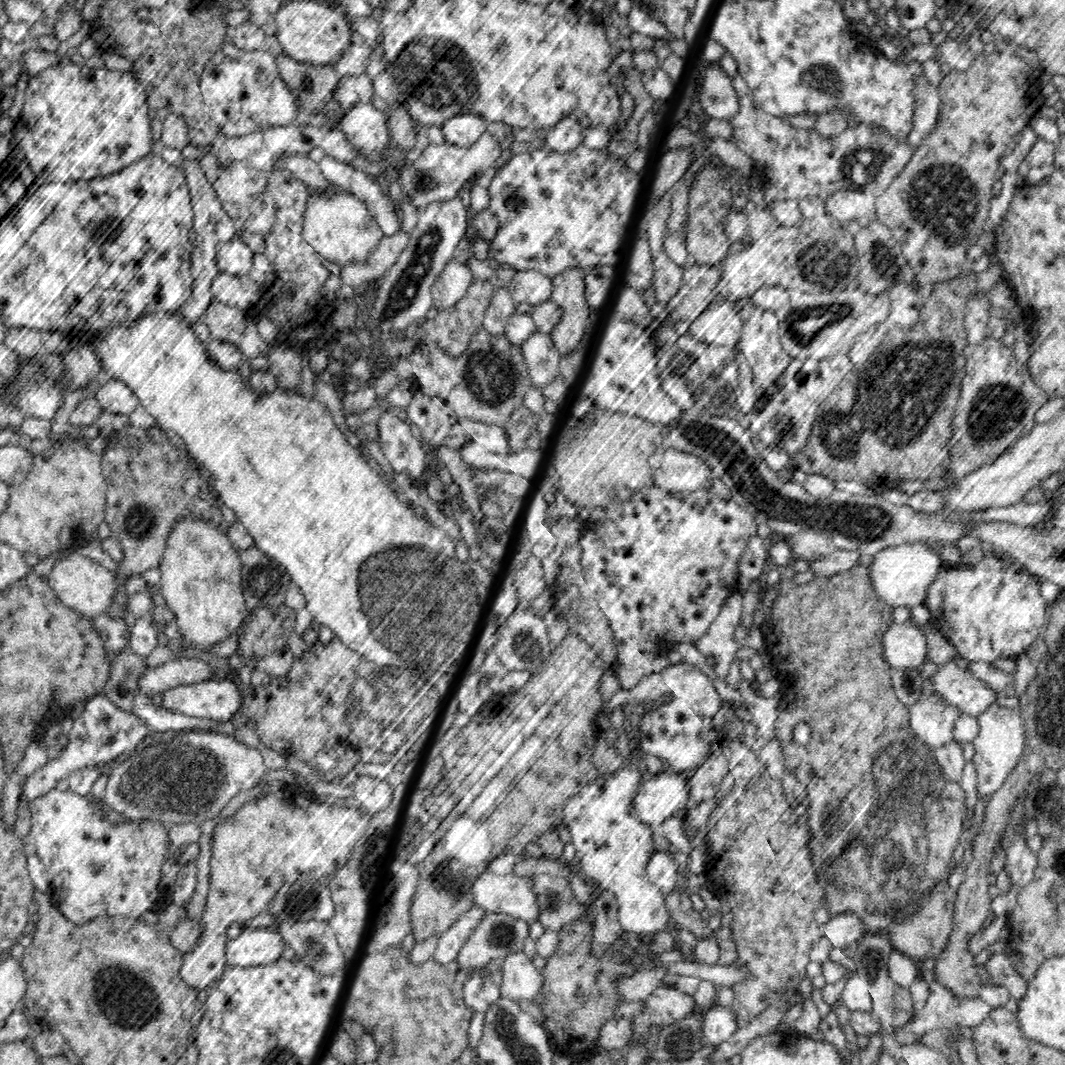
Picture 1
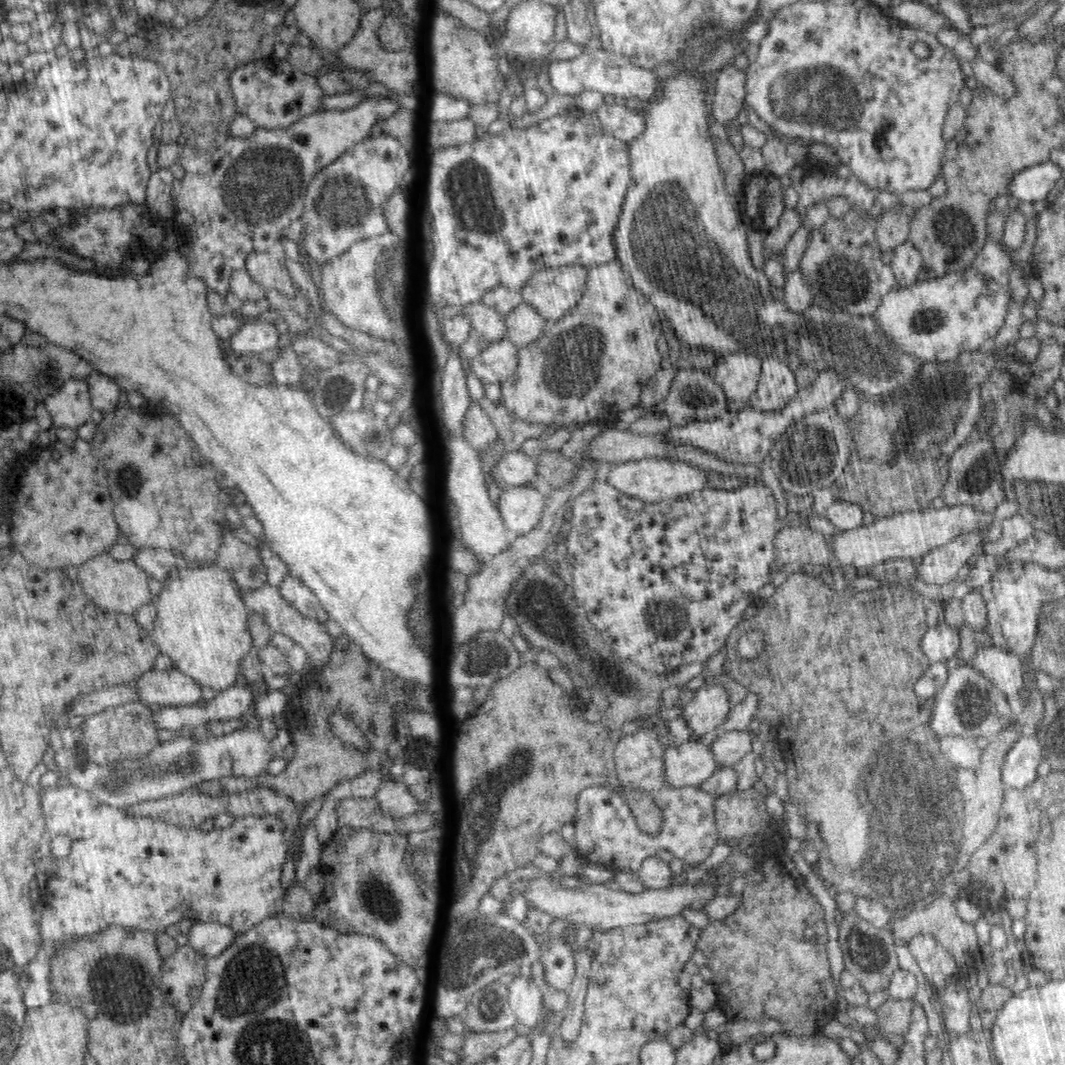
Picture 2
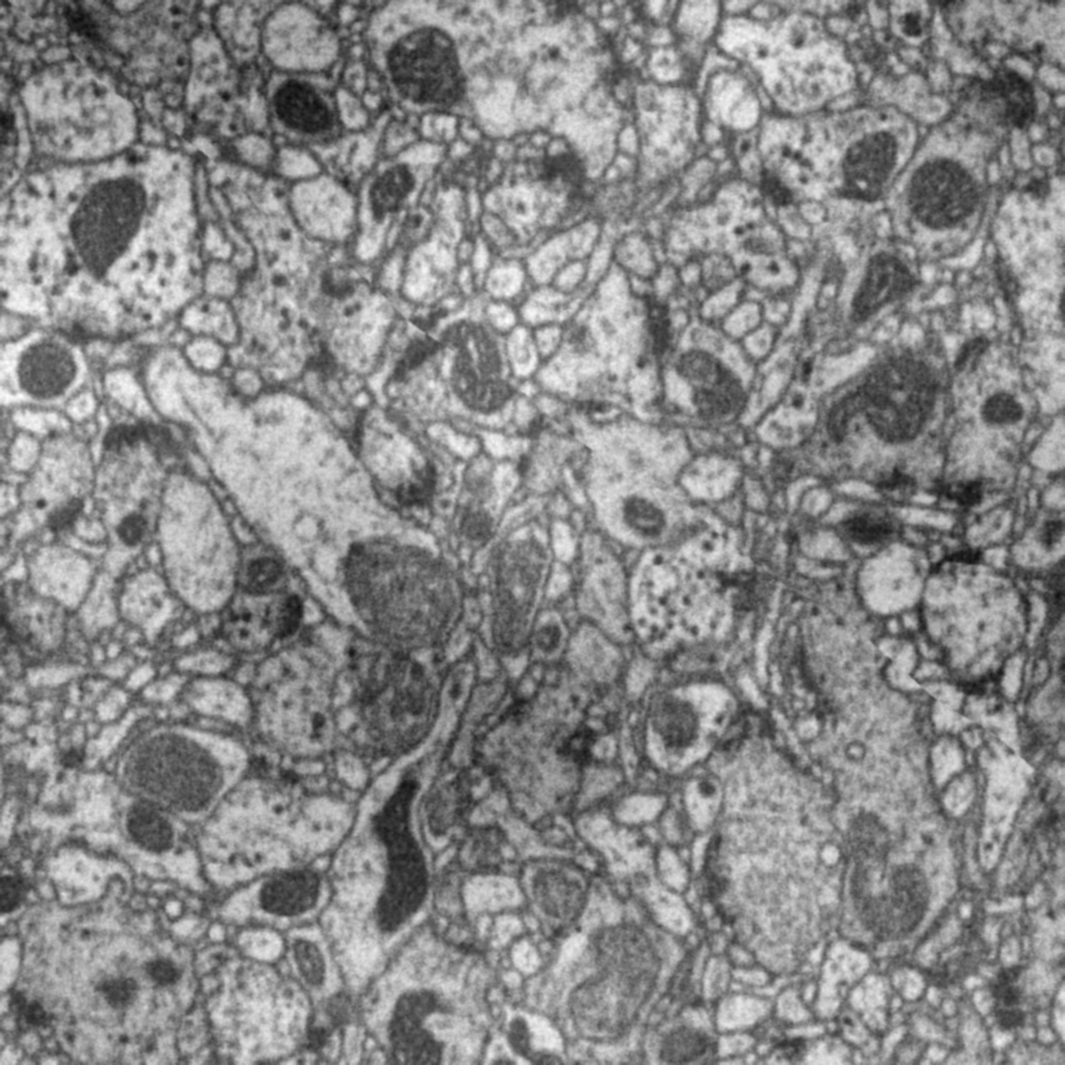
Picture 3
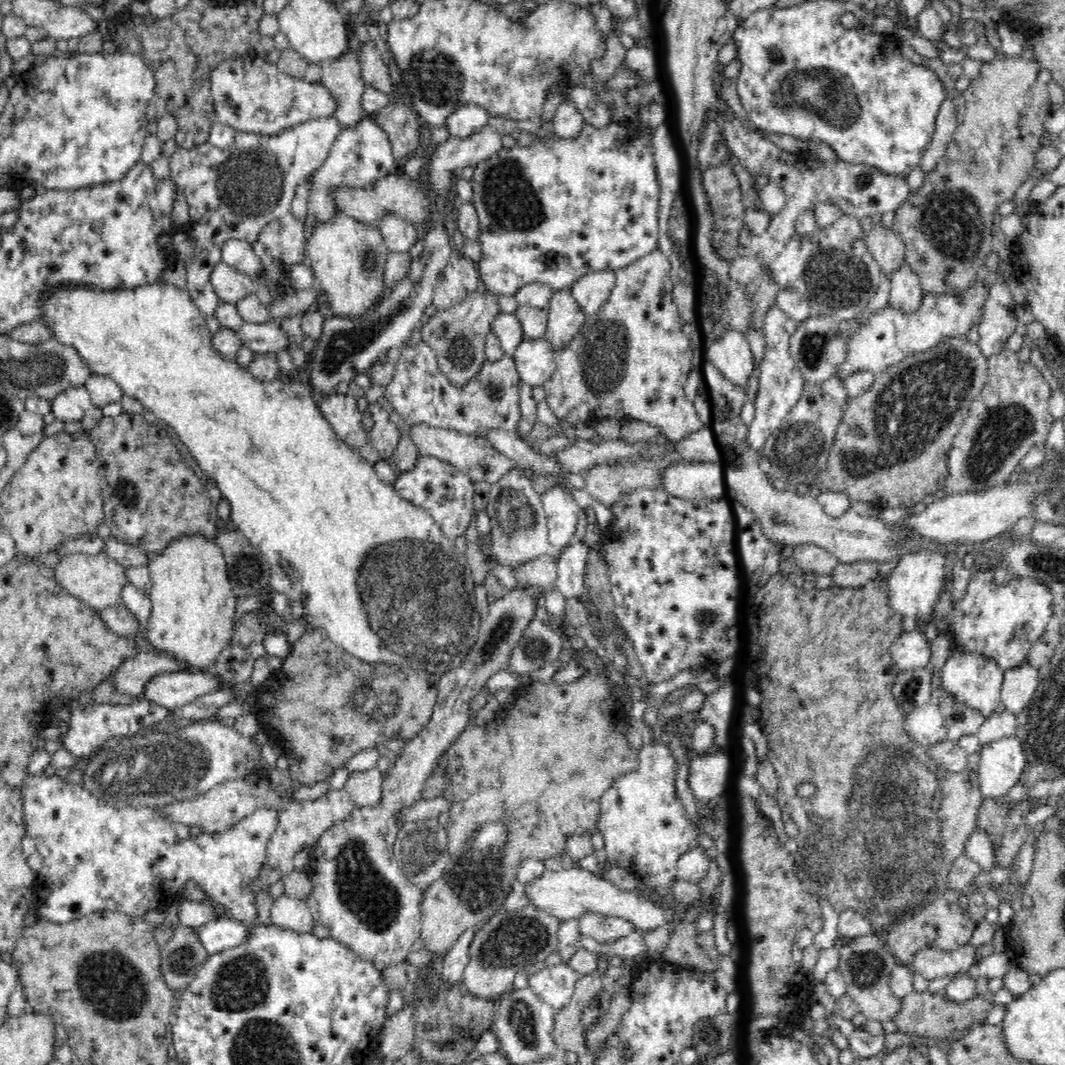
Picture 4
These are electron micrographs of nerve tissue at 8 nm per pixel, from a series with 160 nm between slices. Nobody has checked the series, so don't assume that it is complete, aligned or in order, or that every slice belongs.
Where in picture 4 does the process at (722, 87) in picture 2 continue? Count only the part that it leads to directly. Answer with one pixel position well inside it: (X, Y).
(713, 152)

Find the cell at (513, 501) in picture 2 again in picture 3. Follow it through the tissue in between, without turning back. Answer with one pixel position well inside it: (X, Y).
(565, 541)

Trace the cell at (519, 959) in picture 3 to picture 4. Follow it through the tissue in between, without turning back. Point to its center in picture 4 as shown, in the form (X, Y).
(555, 986)

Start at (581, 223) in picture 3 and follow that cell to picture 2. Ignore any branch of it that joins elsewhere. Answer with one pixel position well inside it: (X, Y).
(525, 324)

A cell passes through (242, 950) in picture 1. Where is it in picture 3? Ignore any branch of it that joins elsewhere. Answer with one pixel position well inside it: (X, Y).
(267, 946)

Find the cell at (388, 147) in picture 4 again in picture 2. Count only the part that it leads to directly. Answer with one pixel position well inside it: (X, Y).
(343, 208)

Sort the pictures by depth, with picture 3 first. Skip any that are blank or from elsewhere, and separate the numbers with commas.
3, 1, 4, 2

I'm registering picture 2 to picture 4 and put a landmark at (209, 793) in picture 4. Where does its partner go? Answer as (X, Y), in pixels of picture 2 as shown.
(221, 793)

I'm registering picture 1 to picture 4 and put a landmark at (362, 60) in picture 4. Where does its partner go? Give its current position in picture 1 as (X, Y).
(361, 55)

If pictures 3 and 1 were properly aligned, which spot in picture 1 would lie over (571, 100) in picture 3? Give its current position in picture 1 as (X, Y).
(595, 106)

